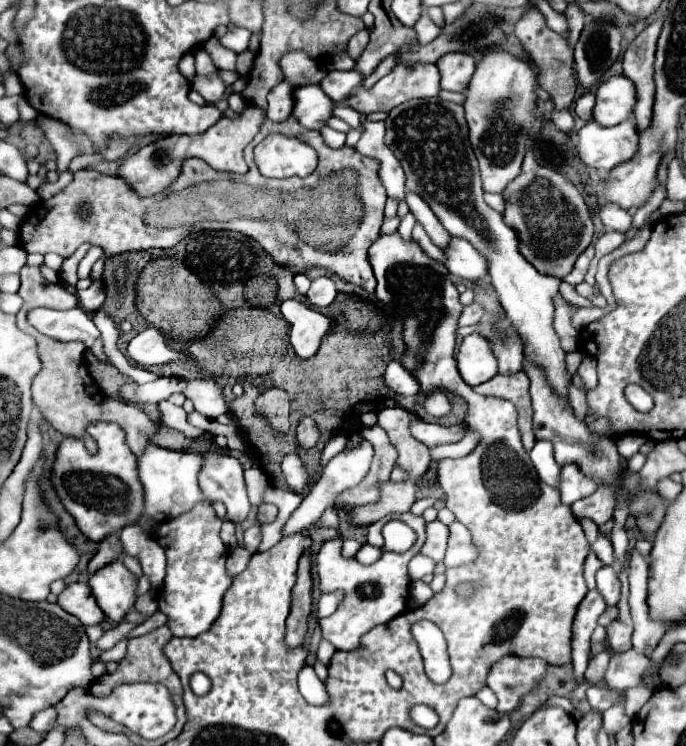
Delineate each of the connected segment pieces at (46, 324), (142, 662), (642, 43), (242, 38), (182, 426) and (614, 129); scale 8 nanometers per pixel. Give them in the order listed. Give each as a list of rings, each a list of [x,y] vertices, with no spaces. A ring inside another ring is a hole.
[[[35,308],[27,314],[27,320],[33,328],[37,328],[41,334],[51,336],[55,340],[81,340],[85,342],[87,350],[91,350],[99,360],[107,358],[103,356],[103,344],[101,344],[101,332],[93,324],[93,320],[81,310],[49,310],[49,308]]]
[[[161,626],[145,636],[139,636],[139,638],[129,638],[127,642],[127,654],[125,658],[119,662],[117,670],[113,674],[103,674],[101,678],[97,678],[93,684],[91,684],[91,692],[95,696],[107,696],[117,684],[123,684],[123,682],[159,682],[163,684],[169,692],[171,692],[171,698],[173,698],[173,704],[177,708],[177,718],[179,718],[179,724],[175,726],[175,730],[181,730],[181,722],[185,718],[185,708],[183,708],[183,688],[181,688],[181,682],[179,682],[179,676],[173,672],[171,664],[167,662],[167,658],[163,656],[161,648],[171,640],[171,630],[167,626]]]
[[[661,20],[649,24],[625,50],[623,54],[623,74],[633,80],[637,88],[635,120],[639,124],[639,134],[651,124],[651,112],[655,102],[655,82],[653,82],[653,60],[655,44],[661,32]]]
[[[231,23],[227,24],[227,29],[229,30],[220,39],[220,42],[236,53],[245,51],[248,47],[251,32],[244,30],[244,28],[236,27]]]
[[[163,400],[163,402],[159,404],[159,410],[161,410],[161,422],[163,422],[165,426],[183,432],[187,438],[199,438],[199,436],[203,436],[203,430],[193,428],[193,426],[187,424],[187,420],[185,420],[185,410],[183,410],[181,406],[175,406],[175,404]]]
[[[625,120],[617,126],[601,126],[587,122],[575,134],[577,158],[595,170],[609,172],[613,166],[629,160],[637,152],[639,134],[635,120]]]

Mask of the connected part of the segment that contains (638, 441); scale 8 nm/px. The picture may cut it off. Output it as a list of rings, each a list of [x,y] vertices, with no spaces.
[[[629,433],[619,437],[616,440],[616,446],[618,452],[625,459],[631,458],[634,454],[636,454],[640,447],[647,441],[647,438],[644,435],[637,433]]]

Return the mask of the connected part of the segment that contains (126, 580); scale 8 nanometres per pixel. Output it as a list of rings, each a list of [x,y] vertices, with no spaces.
[[[113,560],[111,564],[103,566],[101,572],[91,574],[87,584],[99,608],[113,622],[121,622],[135,602],[137,576],[131,574],[121,560]]]

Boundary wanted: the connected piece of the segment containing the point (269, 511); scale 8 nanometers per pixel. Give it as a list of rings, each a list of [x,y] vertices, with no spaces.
[[[261,504],[257,518],[259,518],[261,524],[271,524],[271,522],[275,522],[277,512],[279,512],[279,510],[277,510],[275,504]]]

